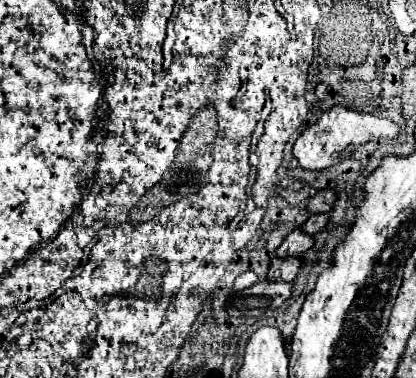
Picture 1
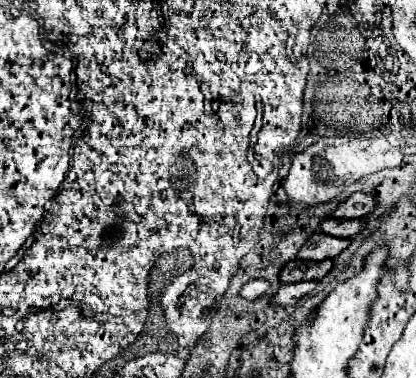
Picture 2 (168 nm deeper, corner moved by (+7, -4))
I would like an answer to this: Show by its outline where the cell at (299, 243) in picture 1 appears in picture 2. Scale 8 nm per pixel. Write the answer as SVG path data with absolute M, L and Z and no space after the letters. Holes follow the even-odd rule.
M315 233L305 247L299 251L299 259L311 259L311 261L323 261L337 257L343 249L349 247L349 239L339 239L327 233Z

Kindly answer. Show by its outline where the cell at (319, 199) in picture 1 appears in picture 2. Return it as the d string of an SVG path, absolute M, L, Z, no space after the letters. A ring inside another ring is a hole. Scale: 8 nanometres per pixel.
M353 193L339 209L333 213L333 217L345 217L345 219L361 219L373 213L375 209L375 199L365 193Z

